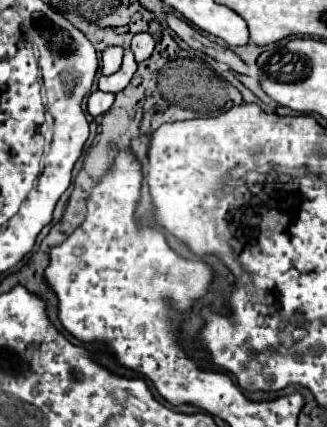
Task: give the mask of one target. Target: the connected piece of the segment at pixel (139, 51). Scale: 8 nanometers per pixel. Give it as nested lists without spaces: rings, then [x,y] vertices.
[[[137,33],[131,41],[131,51],[133,51],[137,63],[149,59],[153,49],[155,49],[155,39],[149,33]]]

